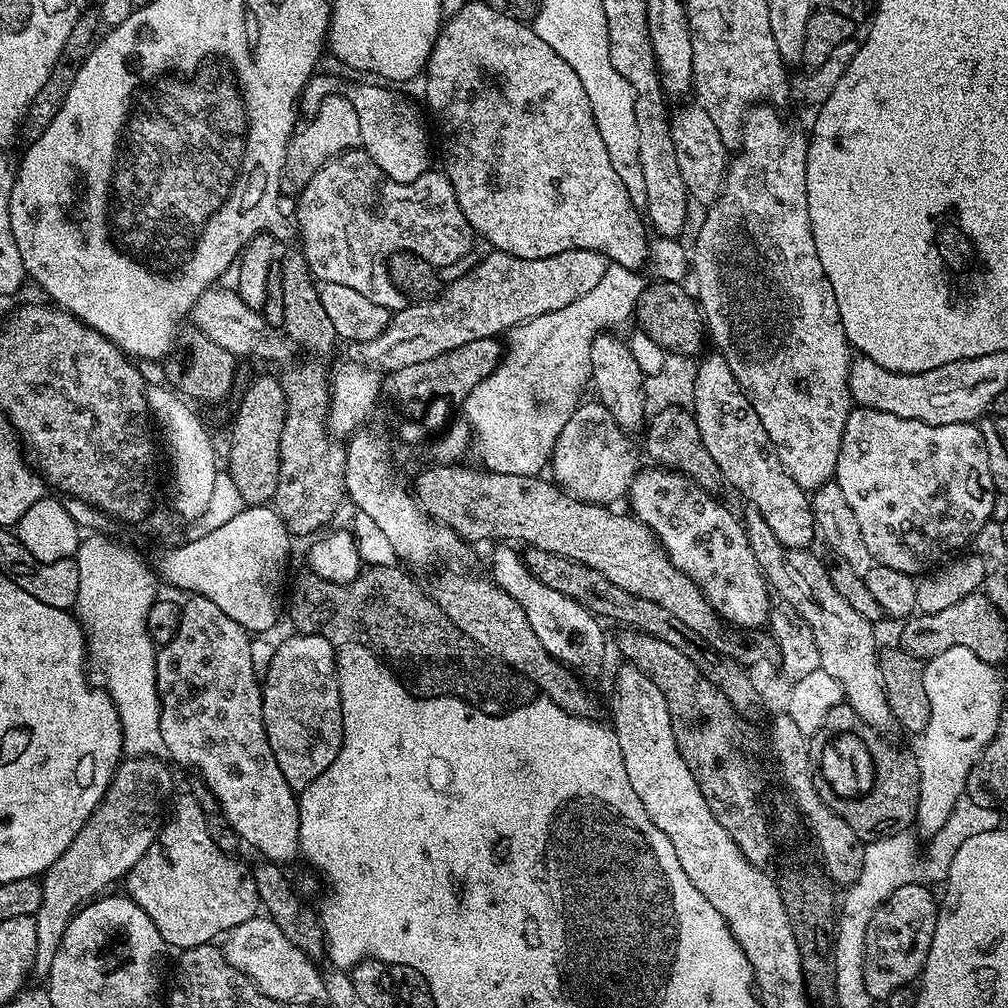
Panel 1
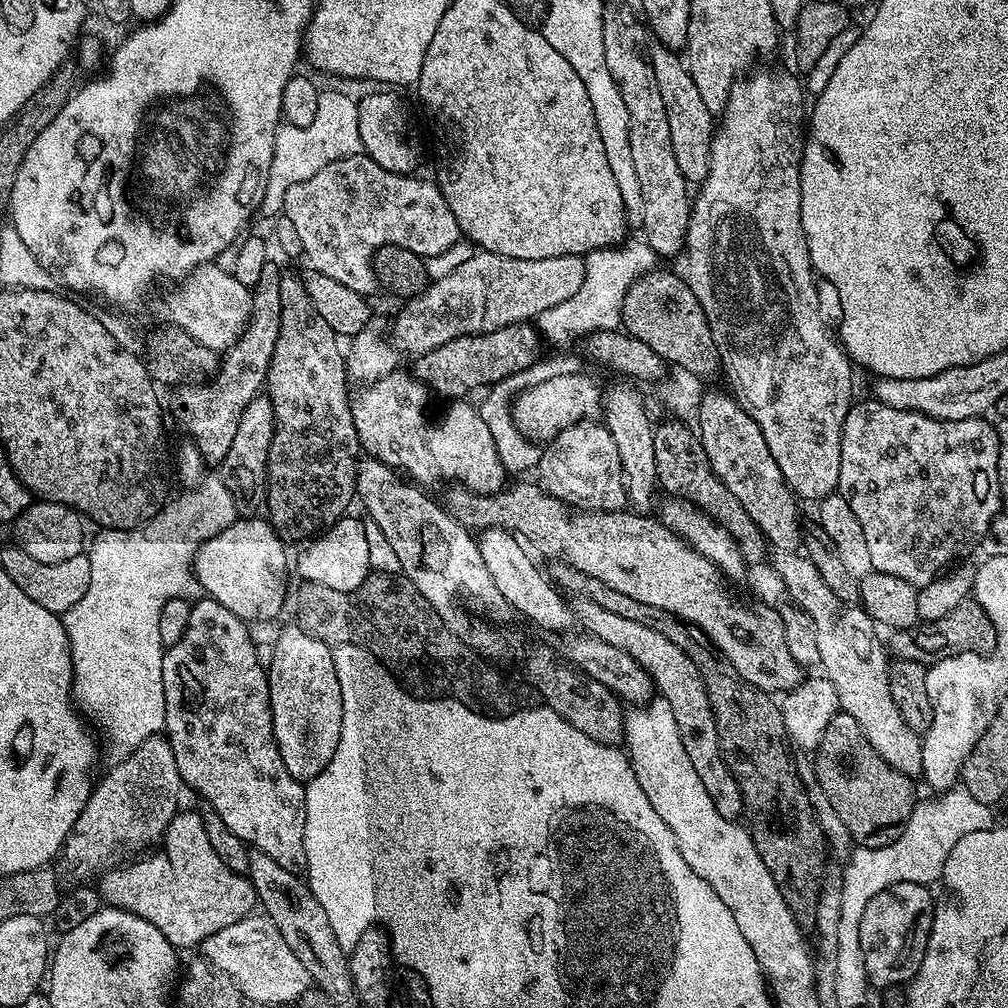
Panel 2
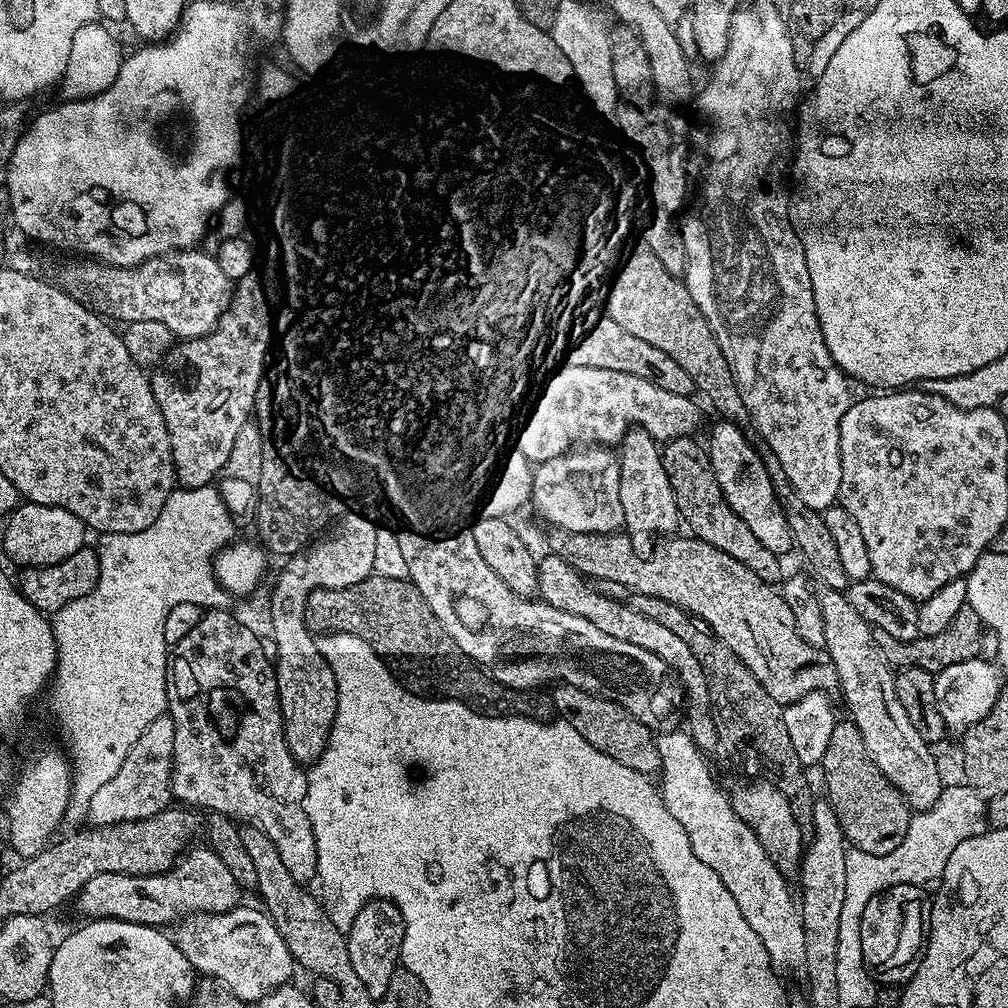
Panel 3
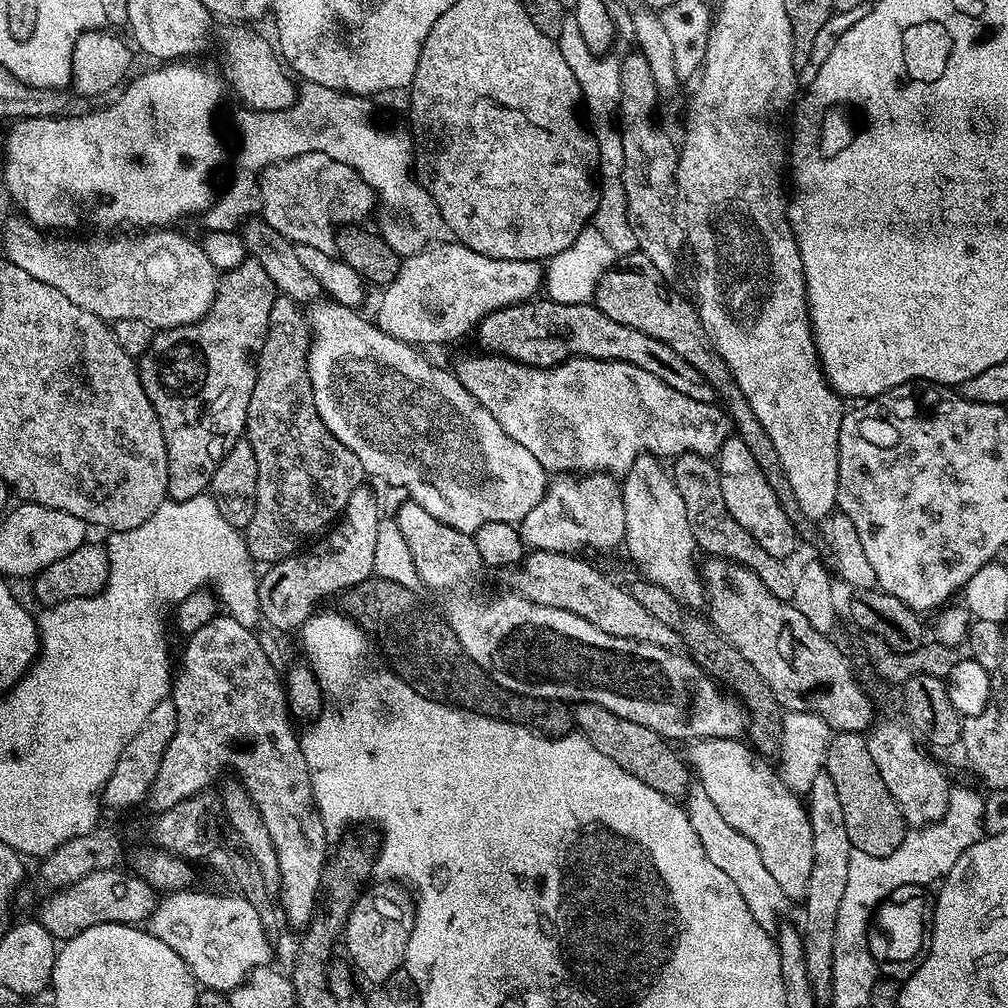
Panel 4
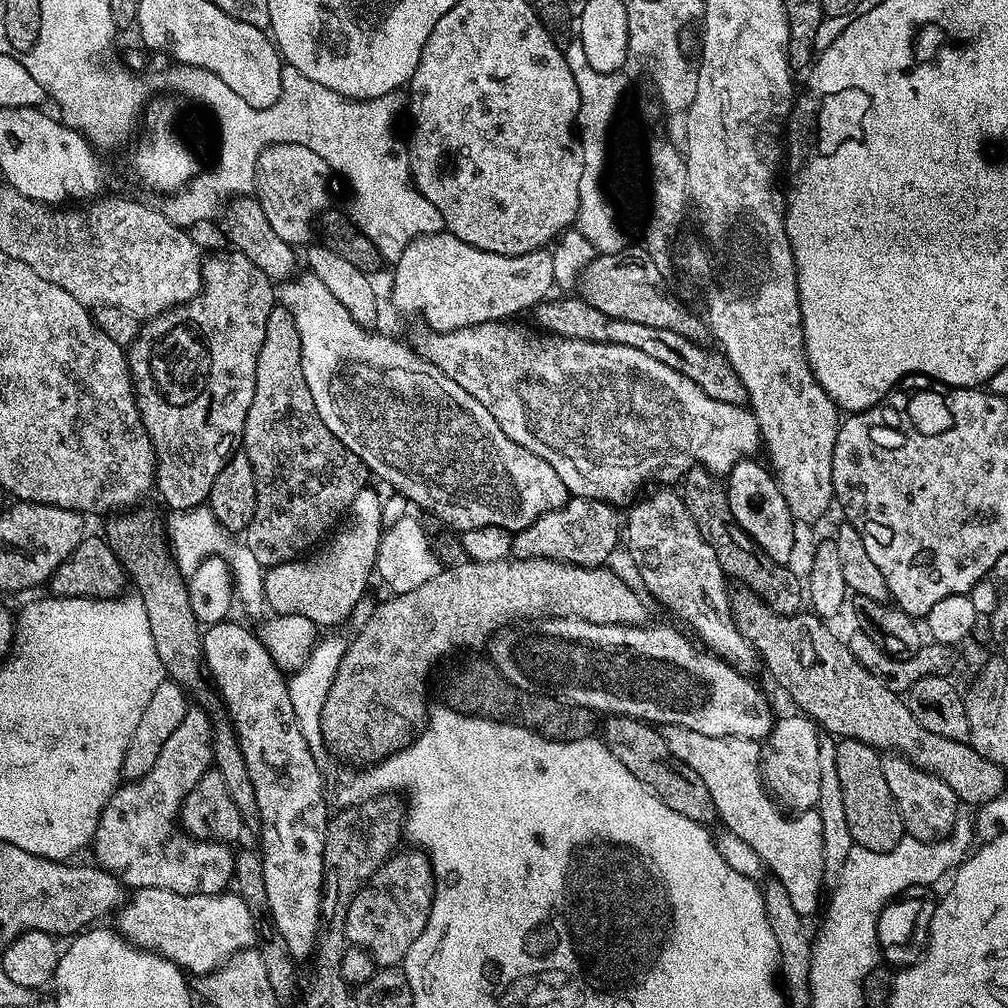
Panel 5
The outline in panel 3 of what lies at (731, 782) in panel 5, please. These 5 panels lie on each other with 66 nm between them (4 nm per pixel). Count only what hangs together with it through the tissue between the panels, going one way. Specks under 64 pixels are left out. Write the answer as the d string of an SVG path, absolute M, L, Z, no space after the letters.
M752 778L749 784L740 784L730 792L732 808L754 830L758 842L766 850L766 854L774 862L778 871L785 877L792 878L800 871L800 861L806 849L806 833L798 826L794 818L794 810L790 810L790 802L773 784L763 778Z

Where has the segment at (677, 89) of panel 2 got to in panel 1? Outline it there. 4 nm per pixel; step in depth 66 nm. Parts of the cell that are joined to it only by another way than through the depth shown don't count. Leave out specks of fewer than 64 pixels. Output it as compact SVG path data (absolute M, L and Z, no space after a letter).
M689 102L685 108L674 111L670 116L674 150L677 152L678 169L681 170L685 190L693 201L703 206L711 205L724 186L724 174L728 171L730 148L722 142L722 134L718 134L710 114L702 110L702 106Z

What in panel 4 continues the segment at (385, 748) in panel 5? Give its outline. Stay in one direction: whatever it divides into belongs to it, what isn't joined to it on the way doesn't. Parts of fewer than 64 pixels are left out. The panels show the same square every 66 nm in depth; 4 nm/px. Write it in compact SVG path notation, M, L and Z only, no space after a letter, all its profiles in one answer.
M529 551L511 573L511 587L535 604L570 610L570 614L586 618L586 622L598 626L598 630L611 636L650 642L654 646L673 650L681 647L678 634L674 634L674 630L670 630L670 626L665 626L660 619L654 618L654 614L650 614L646 606L641 606L638 598L634 598L634 594L627 587L615 584L606 573L599 572L594 565L580 559L584 558L567 552Z

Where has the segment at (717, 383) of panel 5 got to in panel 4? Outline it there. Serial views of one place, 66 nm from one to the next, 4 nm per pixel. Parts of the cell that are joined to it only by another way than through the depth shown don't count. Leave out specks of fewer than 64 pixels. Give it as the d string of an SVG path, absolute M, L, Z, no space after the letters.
M533 298L499 309L480 321L478 333L480 344L484 347L481 349L488 354L506 356L519 364L528 364L532 368L552 368L577 356L630 362L642 366L642 370L650 370L650 374L662 378L674 386L674 390L690 398L709 402L717 399L715 390L702 379L700 372L694 370L694 366L690 366L690 362L686 362L678 350L666 346L666 342L606 318L606 314L602 314L595 303L564 304L549 298L540 299Z

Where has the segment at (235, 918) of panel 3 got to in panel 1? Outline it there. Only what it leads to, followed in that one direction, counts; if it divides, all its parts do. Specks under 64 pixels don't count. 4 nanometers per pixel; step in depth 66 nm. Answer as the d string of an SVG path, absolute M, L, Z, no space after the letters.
M267 915L251 916L242 922L242 926L232 929L224 942L222 951L226 962L253 980L262 994L280 1001L281 1005L316 1004L325 999L321 971L316 970L310 957L298 950L298 946L294 946L290 938L286 938L286 934L282 934L280 927Z

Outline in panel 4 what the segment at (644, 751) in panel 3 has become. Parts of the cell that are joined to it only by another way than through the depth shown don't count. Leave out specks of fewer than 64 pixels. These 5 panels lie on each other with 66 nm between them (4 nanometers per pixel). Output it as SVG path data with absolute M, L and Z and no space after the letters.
M577 703L574 708L574 724L579 735L588 740L594 750L606 754L610 762L618 762L618 766L622 766L626 774L634 774L634 778L646 782L646 786L654 786L654 790L658 790L658 794L663 796L687 797L690 791L689 767L682 759L681 753L679 756L672 749L675 747L654 730L638 726L638 722L630 722L630 718L618 718L618 714L606 710L606 706L601 704Z

